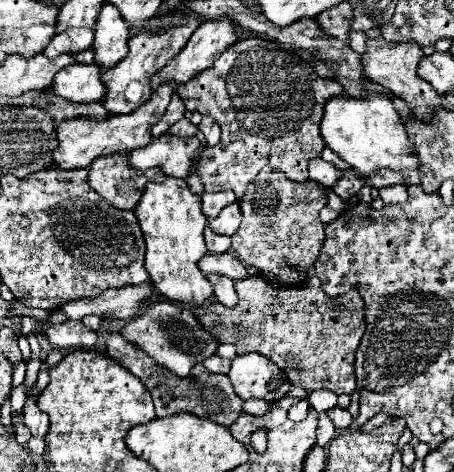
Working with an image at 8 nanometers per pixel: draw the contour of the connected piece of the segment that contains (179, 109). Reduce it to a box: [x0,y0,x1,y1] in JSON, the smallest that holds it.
[151,93,185,137]

